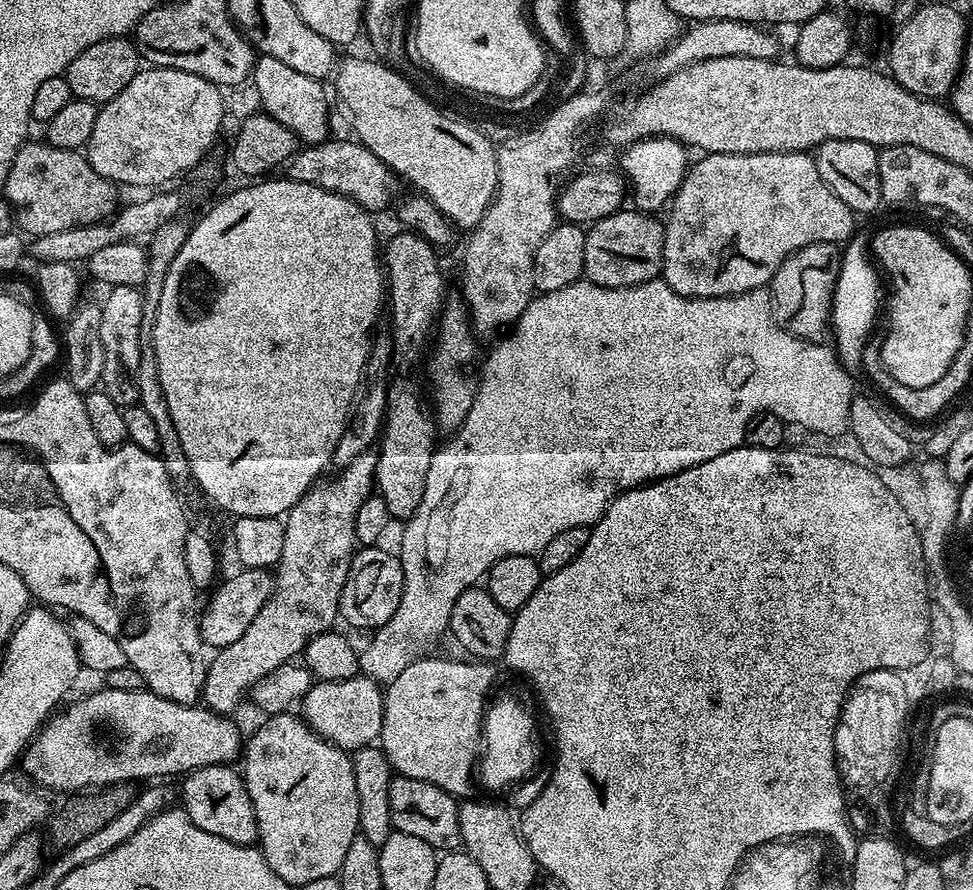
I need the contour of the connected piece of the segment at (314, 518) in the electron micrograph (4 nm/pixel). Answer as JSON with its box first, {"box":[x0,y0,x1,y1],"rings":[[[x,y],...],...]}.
{"box":[203,450,378,714],"rings":[[[369,450],[358,454],[354,462],[339,469],[333,480],[321,479],[309,488],[308,493],[286,514],[284,520],[284,541],[282,556],[274,569],[275,584],[268,601],[246,632],[236,642],[215,653],[208,664],[208,673],[204,683],[203,703],[211,712],[232,714],[240,704],[240,699],[249,695],[250,689],[259,680],[266,678],[270,670],[278,670],[278,666],[295,661],[303,653],[310,638],[329,631],[332,623],[337,623],[340,614],[340,595],[346,582],[346,574],[352,565],[354,549],[357,547],[354,534],[354,514],[358,514],[358,506],[368,496],[373,495],[376,482],[376,462],[378,456]]]}

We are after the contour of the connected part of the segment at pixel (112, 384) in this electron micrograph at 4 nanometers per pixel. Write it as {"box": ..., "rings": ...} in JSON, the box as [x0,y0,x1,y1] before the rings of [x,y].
{"box":[100,285,145,406],"rings":[[[114,285],[109,287],[100,307],[100,337],[102,338],[102,391],[110,394],[114,402],[121,406],[132,406],[136,399],[136,367],[140,361],[140,331],[145,331],[144,294],[134,285]]]}

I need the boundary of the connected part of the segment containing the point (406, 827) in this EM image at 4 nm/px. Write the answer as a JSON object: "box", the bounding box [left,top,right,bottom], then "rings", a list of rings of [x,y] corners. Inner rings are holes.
{"box":[388,775,461,853],"rings":[[[397,775],[388,787],[388,805],[390,806],[392,827],[395,831],[411,834],[413,838],[422,838],[422,842],[426,842],[441,853],[461,847],[458,824],[460,804],[457,797],[451,796],[446,790],[442,790],[430,782],[422,782],[418,778]]]}

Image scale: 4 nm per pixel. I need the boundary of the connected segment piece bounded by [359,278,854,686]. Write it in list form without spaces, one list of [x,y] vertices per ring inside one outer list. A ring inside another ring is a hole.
[[[581,278],[570,286],[562,286],[562,290],[546,292],[533,298],[507,335],[500,339],[495,341],[496,349],[485,358],[484,364],[482,360],[470,414],[466,414],[462,426],[451,433],[450,438],[445,439],[448,441],[445,444],[443,441],[442,446],[432,453],[430,470],[426,474],[426,490],[422,490],[422,502],[418,502],[418,510],[414,510],[412,517],[403,525],[404,533],[400,536],[400,548],[398,547],[404,575],[402,602],[398,602],[394,618],[375,629],[371,633],[372,641],[365,648],[359,649],[360,675],[381,686],[392,684],[394,678],[398,678],[398,674],[406,670],[406,666],[421,659],[427,653],[424,651],[440,635],[448,632],[450,610],[454,610],[458,594],[479,585],[502,557],[535,557],[542,546],[546,546],[546,542],[554,538],[554,534],[562,534],[562,530],[571,528],[588,528],[595,524],[608,509],[608,503],[620,495],[622,490],[638,488],[642,484],[660,480],[663,476],[673,476],[702,462],[710,462],[710,458],[718,458],[718,454],[726,454],[726,450],[741,447],[744,444],[746,426],[750,418],[754,418],[754,414],[769,412],[785,424],[798,422],[824,432],[848,430],[848,415],[854,395],[853,377],[840,363],[837,353],[829,345],[829,349],[827,348],[827,343],[803,340],[784,329],[772,312],[772,298],[764,288],[756,288],[753,292],[743,292],[737,296],[701,300],[670,290],[670,286],[662,278],[629,288],[603,288]]]

